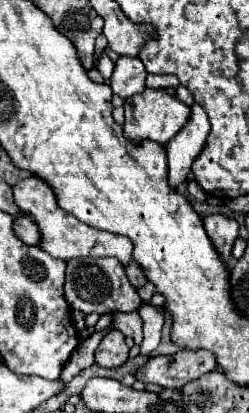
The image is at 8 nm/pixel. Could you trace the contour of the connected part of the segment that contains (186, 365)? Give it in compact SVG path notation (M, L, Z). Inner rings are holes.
M179 350L173 356L149 358L137 370L137 378L163 388L183 388L187 382L193 382L217 368L217 358L209 350Z

